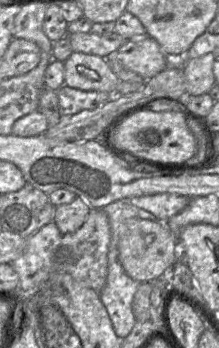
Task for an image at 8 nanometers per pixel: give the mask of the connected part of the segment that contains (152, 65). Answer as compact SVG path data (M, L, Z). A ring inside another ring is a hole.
M149 36L129 39L117 50L117 60L144 80L153 78L167 68L167 55Z

